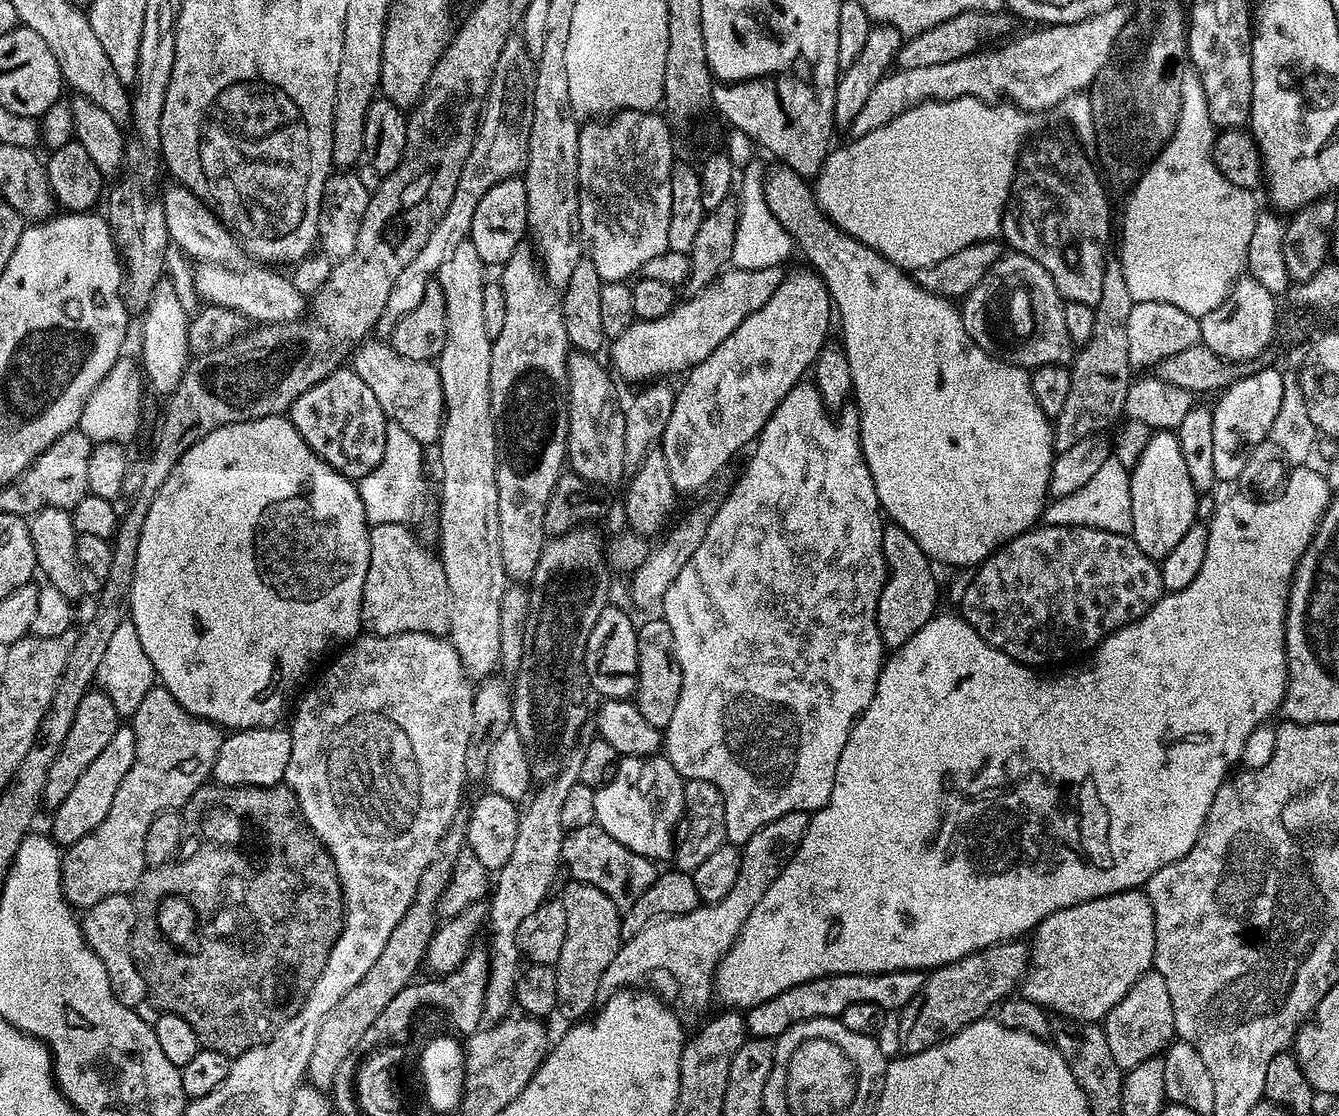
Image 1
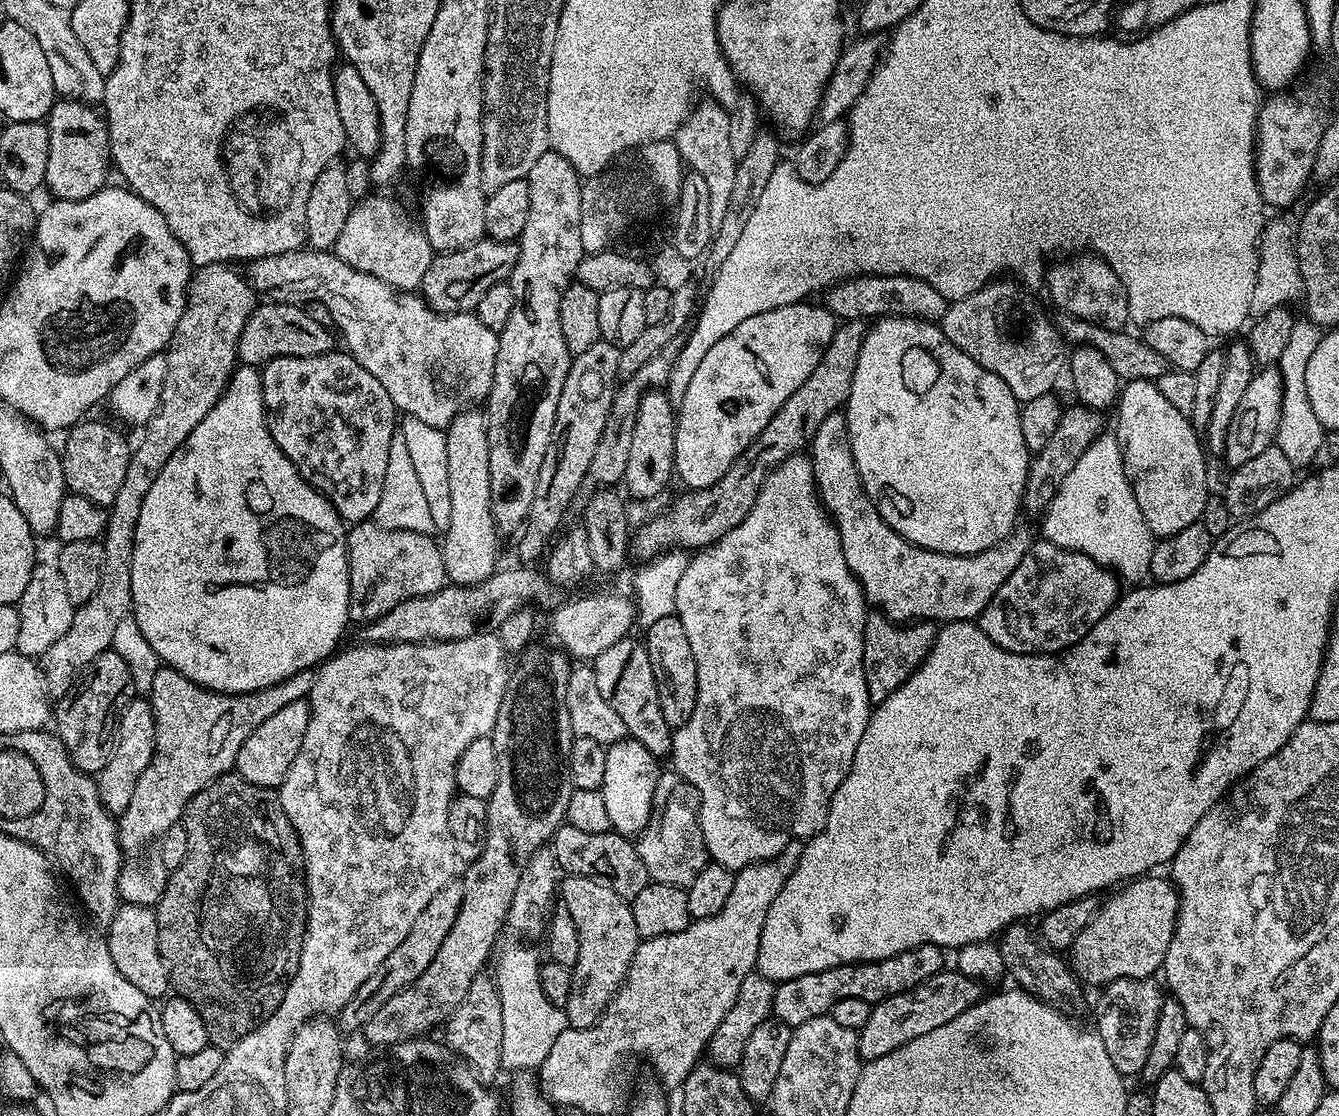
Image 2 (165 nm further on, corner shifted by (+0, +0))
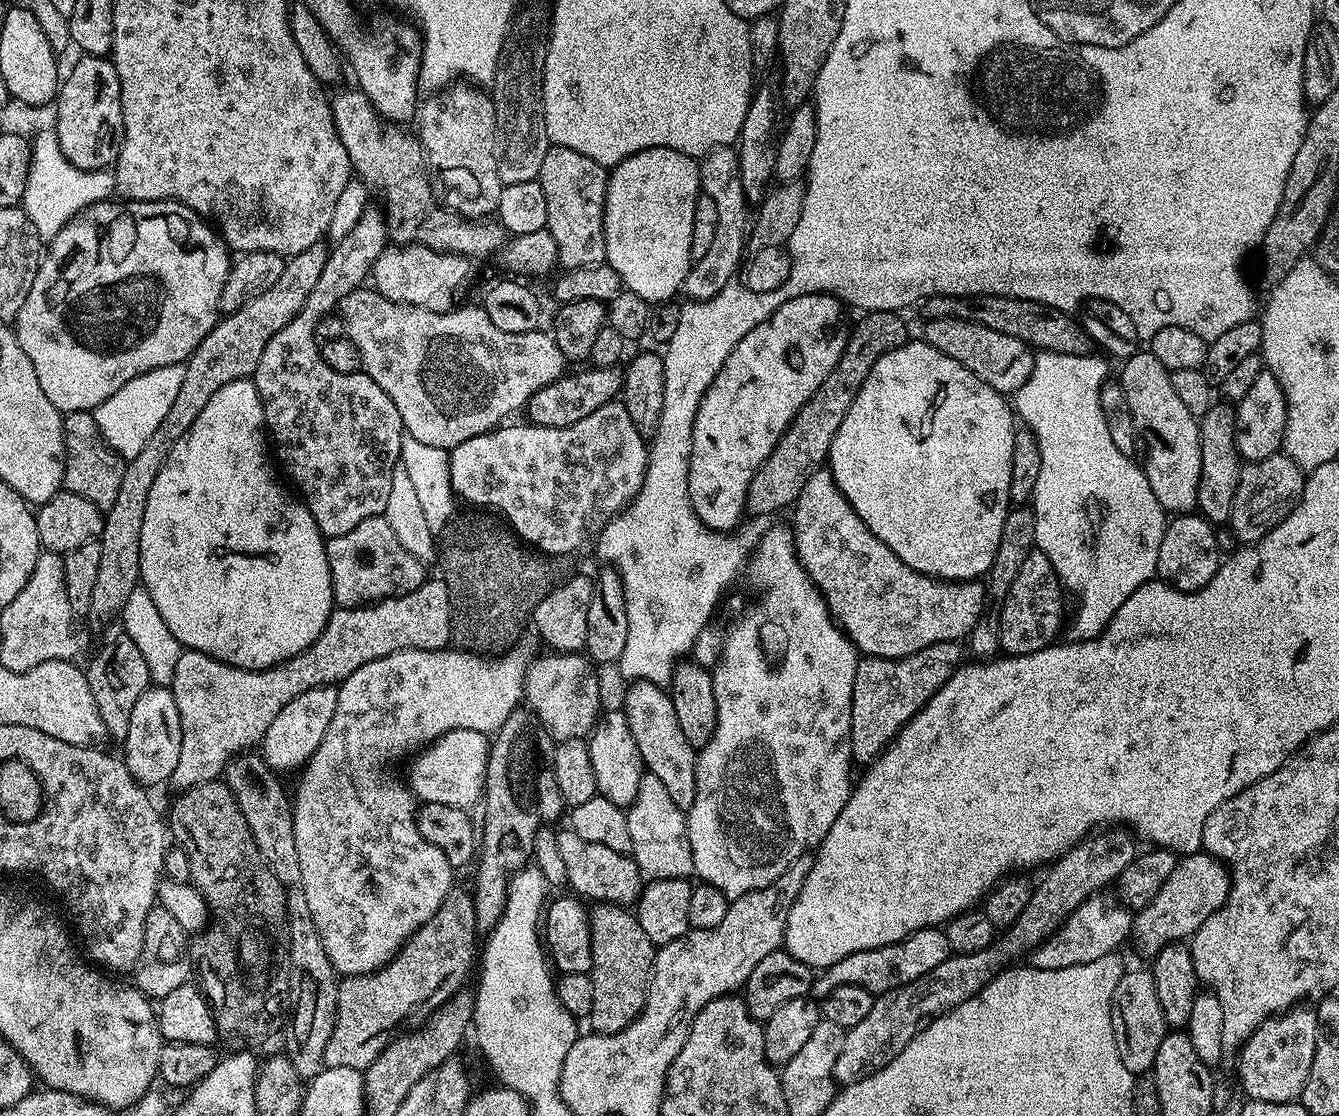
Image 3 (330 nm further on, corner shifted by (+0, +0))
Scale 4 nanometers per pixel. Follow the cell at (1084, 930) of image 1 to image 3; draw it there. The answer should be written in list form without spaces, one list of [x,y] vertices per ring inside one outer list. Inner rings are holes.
[[[1201,850],[1185,855],[1166,878],[1162,890],[1145,908],[1135,913],[1132,936],[1148,958],[1157,956],[1167,944],[1187,941],[1228,900],[1230,873],[1215,857]]]

